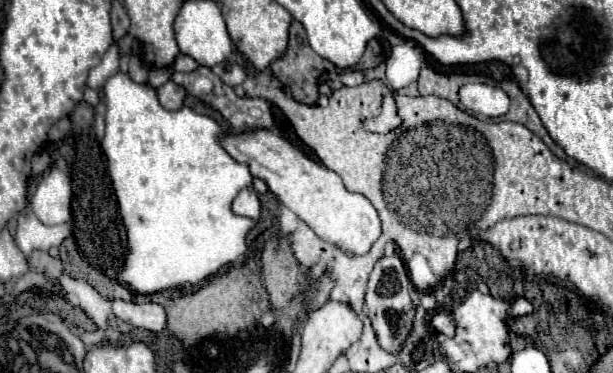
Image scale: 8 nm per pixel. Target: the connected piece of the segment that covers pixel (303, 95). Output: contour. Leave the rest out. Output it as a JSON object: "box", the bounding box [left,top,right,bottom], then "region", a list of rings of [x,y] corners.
{"box":[271,22,335,104],"region":[[[291,22],[287,52],[271,64],[271,70],[285,86],[291,88],[297,102],[315,104],[319,96],[319,78],[325,72],[335,70],[335,66],[325,58],[319,58],[319,54],[307,46],[303,26],[299,26],[299,22]]]}

